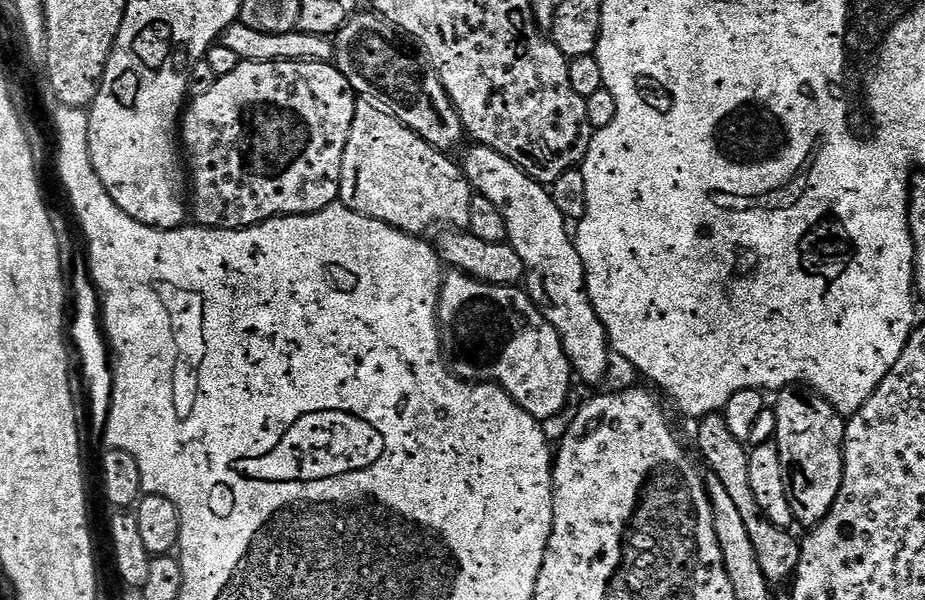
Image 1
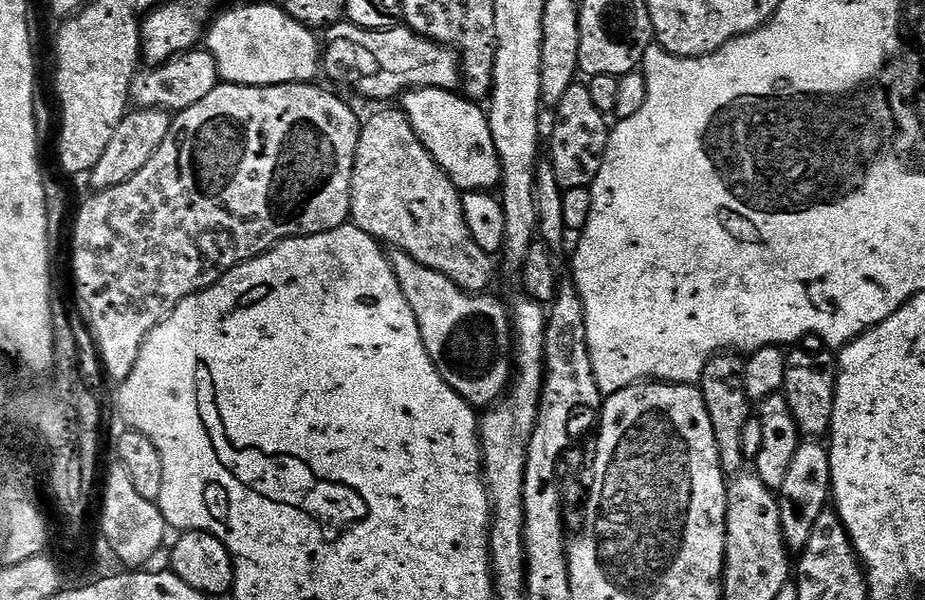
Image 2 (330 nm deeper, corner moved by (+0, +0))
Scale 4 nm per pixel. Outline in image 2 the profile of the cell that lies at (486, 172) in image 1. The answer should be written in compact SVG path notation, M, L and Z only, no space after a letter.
M413 88L403 93L403 100L402 111L408 115L412 129L461 193L487 192L501 183L500 155L496 153L485 109L479 103L447 88Z

